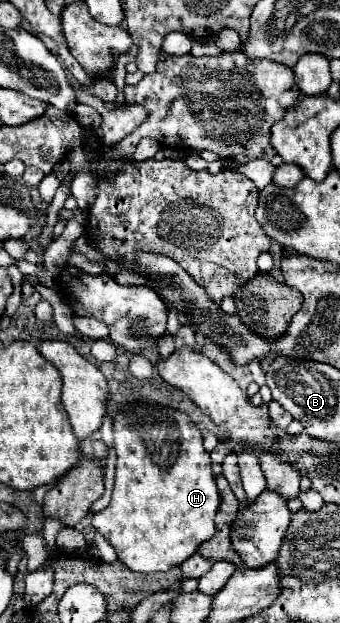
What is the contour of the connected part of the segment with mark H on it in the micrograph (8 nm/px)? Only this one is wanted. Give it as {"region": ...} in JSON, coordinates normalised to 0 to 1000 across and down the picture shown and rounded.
{"region":[[[397,647],[338,666],[332,721],[344,727],[344,756],[326,807],[268,823],[279,846],[344,884],[344,894],[409,920],[491,917],[503,907],[538,904],[579,878],[632,856],[632,823],[644,817],[644,785],[621,756],[621,734],[597,717],[597,701],[550,663],[479,653]]]}

